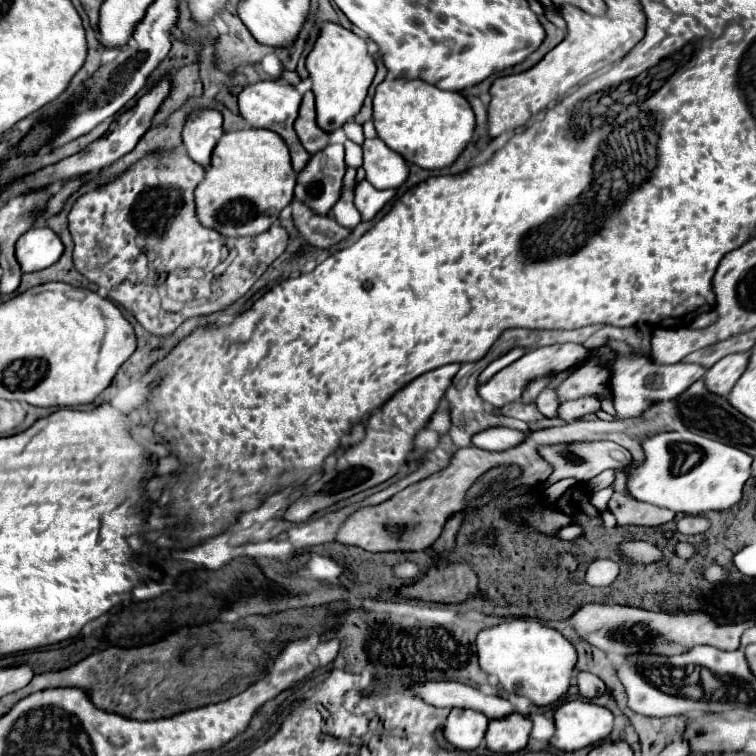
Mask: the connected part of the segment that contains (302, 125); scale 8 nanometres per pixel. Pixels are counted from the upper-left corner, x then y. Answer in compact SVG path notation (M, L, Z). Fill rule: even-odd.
M306 92L304 100L302 100L302 108L298 114L298 120L294 124L294 130L302 142L302 146L310 152L316 154L322 148L328 146L330 134L324 132L322 128L318 128L316 122L316 104L314 104L314 92Z

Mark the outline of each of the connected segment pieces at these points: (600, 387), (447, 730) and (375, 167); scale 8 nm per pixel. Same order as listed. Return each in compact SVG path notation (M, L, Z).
M590 356L582 364L578 364L570 372L570 376L556 386L556 394L560 404L584 396L594 396L598 400L608 398L610 402L614 402L610 380L612 380L610 370L606 370L596 356Z
M452 708L444 722L442 734L446 742L450 742L454 748L472 752L482 742L486 728L488 728L488 718L482 712Z
M364 140L366 180L374 188L400 188L408 178L408 166L402 156L392 152L382 140Z

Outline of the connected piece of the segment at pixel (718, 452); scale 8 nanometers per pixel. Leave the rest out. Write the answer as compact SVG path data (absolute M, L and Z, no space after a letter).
M662 432L642 442L646 458L638 466L626 466L626 488L640 500L684 514L702 514L710 510L726 510L742 498L742 488L750 478L752 456L698 436L694 432Z

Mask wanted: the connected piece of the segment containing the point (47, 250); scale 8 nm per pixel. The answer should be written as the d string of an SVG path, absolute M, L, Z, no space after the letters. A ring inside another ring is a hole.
M48 226L44 228L30 228L24 232L16 242L16 258L22 266L22 272L38 272L62 256L64 246L54 230Z

